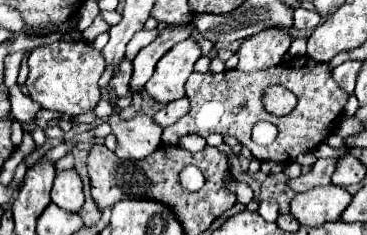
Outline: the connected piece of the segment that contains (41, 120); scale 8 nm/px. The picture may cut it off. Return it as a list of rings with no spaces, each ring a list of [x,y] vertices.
[[[41,107],[40,111],[36,115],[36,124],[41,127],[42,129],[45,129],[47,127],[47,123],[50,120],[53,119],[60,119],[63,115],[58,112],[50,112],[47,109]]]

